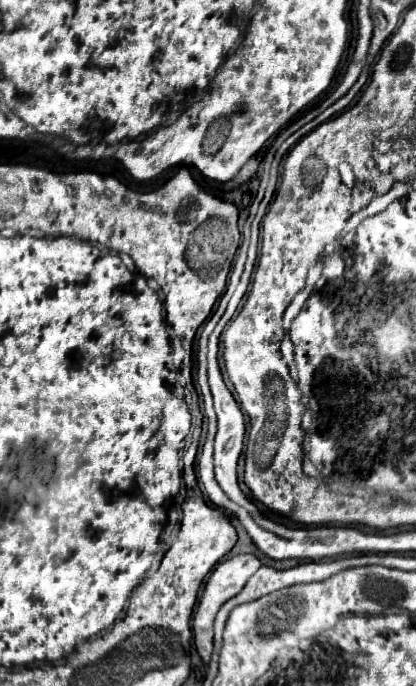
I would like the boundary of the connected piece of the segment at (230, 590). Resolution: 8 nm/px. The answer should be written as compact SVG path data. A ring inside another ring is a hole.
M240 554L240 556L234 556L234 558L230 558L230 560L220 562L220 564L214 568L214 572L210 574L210 578L208 578L208 582L206 582L206 588L204 588L204 596L202 596L200 604L198 604L198 610L196 610L196 616L194 616L194 622L192 622L194 636L196 636L196 650L198 650L198 654L200 654L200 658L202 658L204 662L210 660L212 650L214 650L214 628L212 628L212 626L214 626L214 618L216 618L220 606L222 606L226 600L230 600L232 596L236 596L236 594L246 586L248 578L250 578L258 568L260 568L260 560L258 560L256 556L252 556L252 554Z

